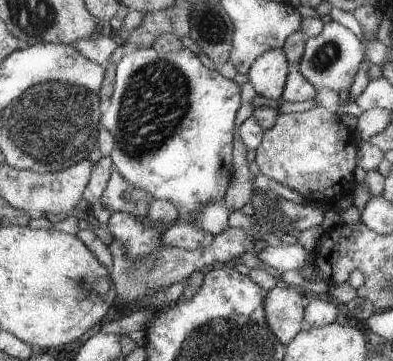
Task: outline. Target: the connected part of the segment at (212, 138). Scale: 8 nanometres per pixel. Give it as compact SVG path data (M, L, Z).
M184 47L178 52L160 52L155 49L127 49L126 56L118 62L116 92L110 106L102 116L102 129L116 138L110 158L119 174L131 188L141 188L154 199L170 200L180 208L178 222L166 233L168 247L186 250L208 248L216 236L208 234L196 224L196 214L210 202L225 198L230 180L234 176L234 138L236 138L236 114L242 106L240 86L226 79L218 71L210 70L200 62L192 50Z

